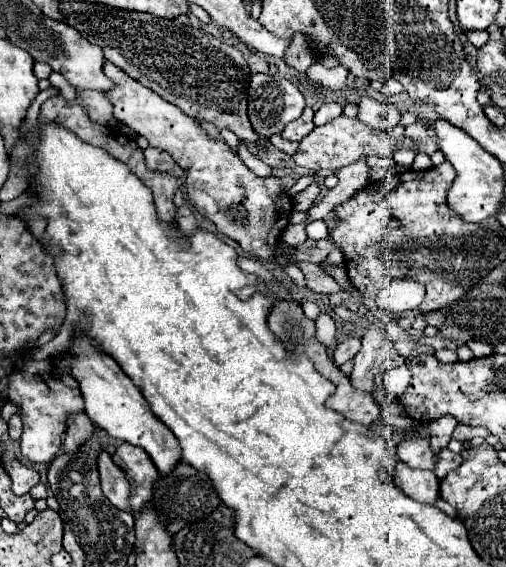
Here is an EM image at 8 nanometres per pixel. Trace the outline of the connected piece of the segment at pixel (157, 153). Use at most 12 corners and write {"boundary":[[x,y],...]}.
{"boundary":[[144,149],[150,171],[182,177],[184,169],[162,149]]}

